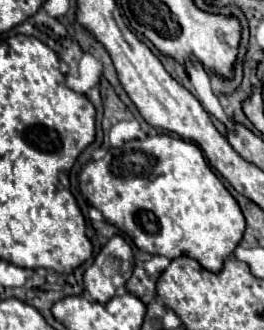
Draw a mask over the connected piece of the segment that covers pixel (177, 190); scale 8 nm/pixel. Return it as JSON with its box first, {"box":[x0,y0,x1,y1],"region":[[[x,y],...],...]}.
{"box":[79,135,245,273],"region":[[[155,135],[109,149],[103,159],[91,161],[83,167],[79,173],[79,189],[81,187],[81,193],[87,197],[87,201],[97,207],[111,225],[121,229],[137,249],[151,255],[165,255],[169,259],[187,255],[213,273],[223,267],[225,257],[233,253],[245,231],[245,217],[237,201],[211,171],[201,149],[195,143],[183,141],[179,137]]]}

